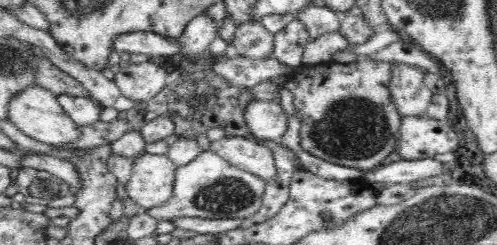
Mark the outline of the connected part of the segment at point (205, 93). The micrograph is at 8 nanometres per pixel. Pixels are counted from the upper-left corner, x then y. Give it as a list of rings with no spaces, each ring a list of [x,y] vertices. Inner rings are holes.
[[[183,70],[183,74],[181,74],[181,76],[177,74],[172,80],[168,80],[166,86],[163,90],[161,90],[161,93],[157,94],[157,96],[155,96],[152,100],[141,102],[136,107],[133,107],[127,111],[119,112],[119,116],[111,122],[102,122],[99,120],[90,126],[81,126],[80,134],[82,134],[82,136],[79,138],[78,142],[57,148],[65,148],[66,150],[90,150],[91,148],[111,144],[114,141],[119,140],[119,138],[122,138],[127,132],[139,131],[143,125],[152,122],[158,117],[171,118],[173,123],[175,123],[174,133],[178,137],[185,137],[187,140],[197,141],[197,138],[199,138],[201,134],[207,135],[207,132],[209,132],[211,128],[225,129],[227,137],[231,136],[254,139],[255,137],[252,135],[251,130],[247,126],[247,122],[245,121],[245,112],[247,111],[247,108],[255,102],[255,96],[250,94],[249,88],[238,88],[237,86],[232,86],[225,78],[222,78],[215,72],[201,70],[190,74],[189,72]]]

